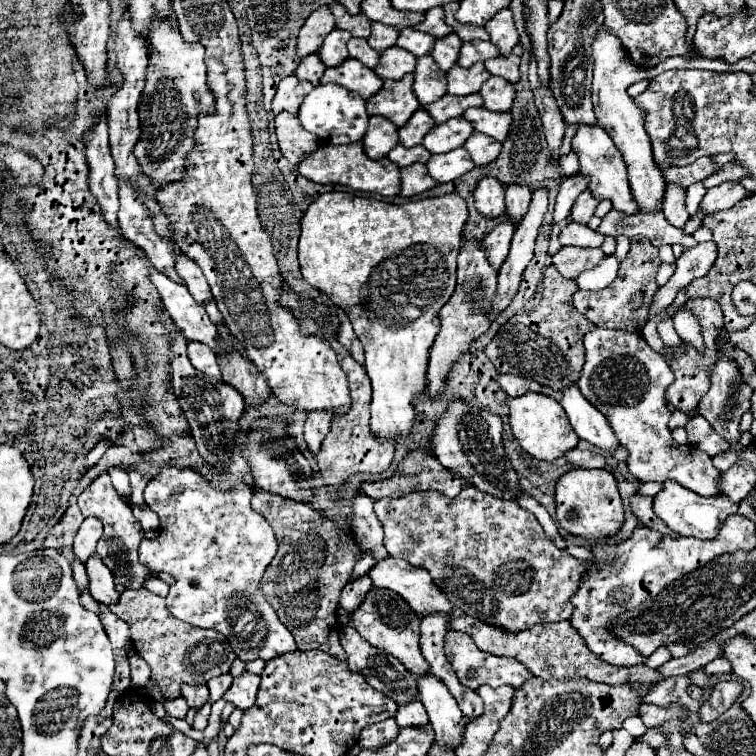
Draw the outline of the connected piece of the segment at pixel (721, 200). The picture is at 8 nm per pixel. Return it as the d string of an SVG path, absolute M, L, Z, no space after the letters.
M724 181L718 187L708 189L708 193L704 195L700 207L702 207L704 215L710 215L710 213L716 213L716 211L722 211L722 209L730 209L746 197L748 197L748 191L740 183Z

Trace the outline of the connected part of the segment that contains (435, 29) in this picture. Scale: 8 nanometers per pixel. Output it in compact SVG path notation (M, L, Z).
M442 7L430 9L430 11L426 13L426 19L424 19L420 25L416 25L416 29L418 29L418 31L424 31L424 33L430 33L430 35L434 35L434 37L438 37L438 39L440 39L440 37L446 37L446 35L450 35L450 33L454 33L454 29L444 23L444 9L442 9Z

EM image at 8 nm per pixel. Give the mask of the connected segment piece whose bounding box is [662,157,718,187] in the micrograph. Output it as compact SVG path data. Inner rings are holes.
M702 157L698 161L694 161L692 165L686 167L668 167L664 173L664 179L670 183L678 183L684 187L690 187L692 183L700 183L704 179L708 179L710 175L714 175L718 169L712 161L712 157Z

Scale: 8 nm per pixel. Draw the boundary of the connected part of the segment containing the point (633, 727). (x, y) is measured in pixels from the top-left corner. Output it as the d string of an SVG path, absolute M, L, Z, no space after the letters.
M630 717L630 721L624 721L624 729L626 729L634 739L640 739L642 735L646 735L646 725L642 723L640 717Z

